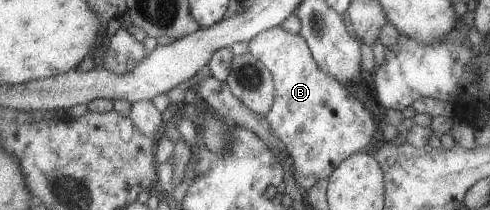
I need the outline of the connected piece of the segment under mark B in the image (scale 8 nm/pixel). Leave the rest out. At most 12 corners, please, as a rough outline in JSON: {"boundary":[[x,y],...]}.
{"boundary":[[277,25],[247,52],[303,192],[367,148],[375,118]]}

